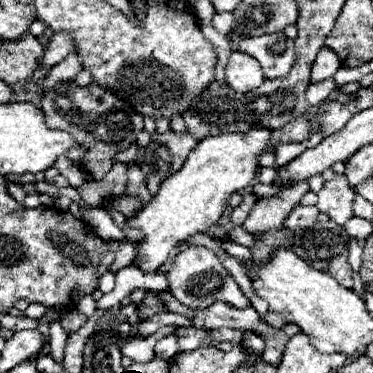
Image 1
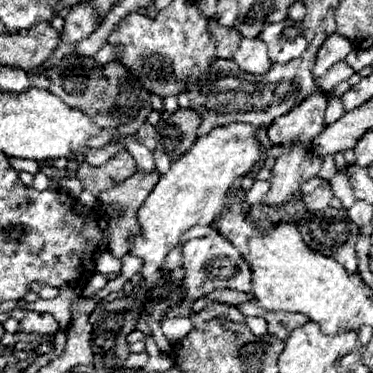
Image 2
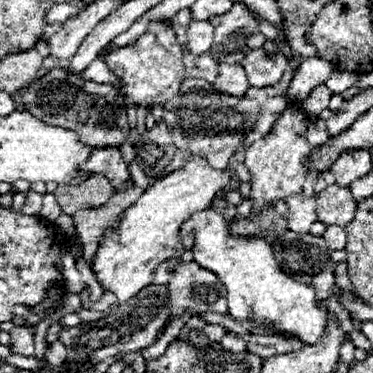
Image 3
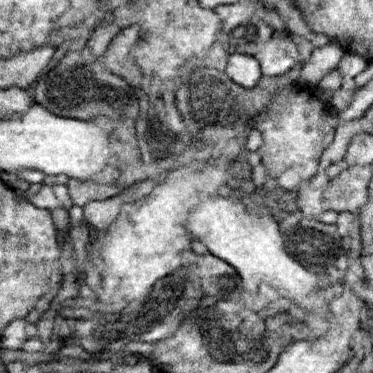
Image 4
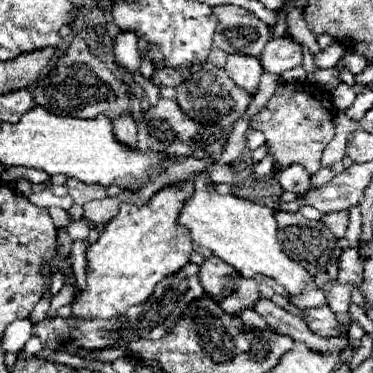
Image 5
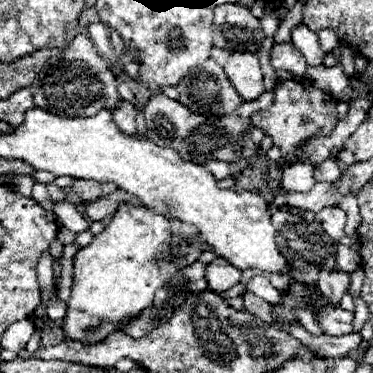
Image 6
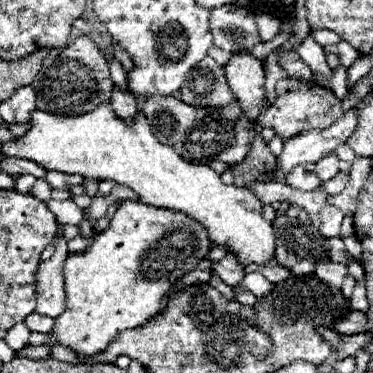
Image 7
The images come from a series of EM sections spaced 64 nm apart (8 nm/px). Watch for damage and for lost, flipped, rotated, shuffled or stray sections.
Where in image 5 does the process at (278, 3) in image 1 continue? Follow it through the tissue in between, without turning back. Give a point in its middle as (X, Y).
(238, 32)

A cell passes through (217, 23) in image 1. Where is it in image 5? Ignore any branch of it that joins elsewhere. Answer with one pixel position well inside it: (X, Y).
(185, 30)

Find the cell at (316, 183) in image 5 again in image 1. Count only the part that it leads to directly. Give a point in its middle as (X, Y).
(305, 216)

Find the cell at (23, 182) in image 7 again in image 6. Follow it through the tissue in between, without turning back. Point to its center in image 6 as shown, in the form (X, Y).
(24, 184)

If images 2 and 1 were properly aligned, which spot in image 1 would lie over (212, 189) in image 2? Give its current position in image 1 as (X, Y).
(203, 203)

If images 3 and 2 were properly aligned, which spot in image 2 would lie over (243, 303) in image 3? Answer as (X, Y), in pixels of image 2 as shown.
(266, 278)

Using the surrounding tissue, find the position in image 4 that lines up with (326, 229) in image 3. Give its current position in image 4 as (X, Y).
(339, 216)

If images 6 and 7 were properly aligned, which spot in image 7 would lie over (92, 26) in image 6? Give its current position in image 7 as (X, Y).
(92, 26)

